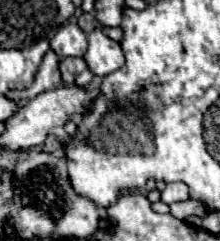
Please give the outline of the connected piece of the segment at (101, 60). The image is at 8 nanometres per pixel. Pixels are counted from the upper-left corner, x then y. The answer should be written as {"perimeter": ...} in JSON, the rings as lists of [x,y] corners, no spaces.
{"perimeter":[[[96,27],[88,35],[88,51],[86,51],[84,59],[90,67],[90,71],[100,77],[106,77],[106,75],[118,71],[118,67],[122,67],[122,63],[126,63],[120,43],[110,39],[108,35],[104,35],[104,31],[100,27]]]}

